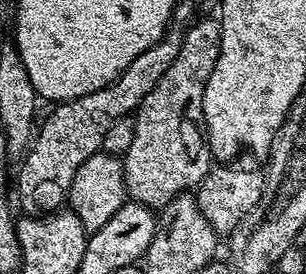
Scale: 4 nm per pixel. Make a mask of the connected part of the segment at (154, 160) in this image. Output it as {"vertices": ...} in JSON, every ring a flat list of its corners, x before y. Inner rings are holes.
{"vertices":[[217,16,195,20,184,35,184,43,180,43,180,51,176,51,176,59,172,59,172,67,164,71,160,83,156,83,156,87,152,87,152,91,148,91,138,104,133,114,136,136,132,139,132,147,128,147,126,156,122,158,129,200,139,201,141,205,149,205,158,211,178,194,197,190,198,184,210,173,212,154,210,143,206,140,202,104,204,87,208,83,208,75,212,75,212,67,216,67,221,42,222,22]]}

